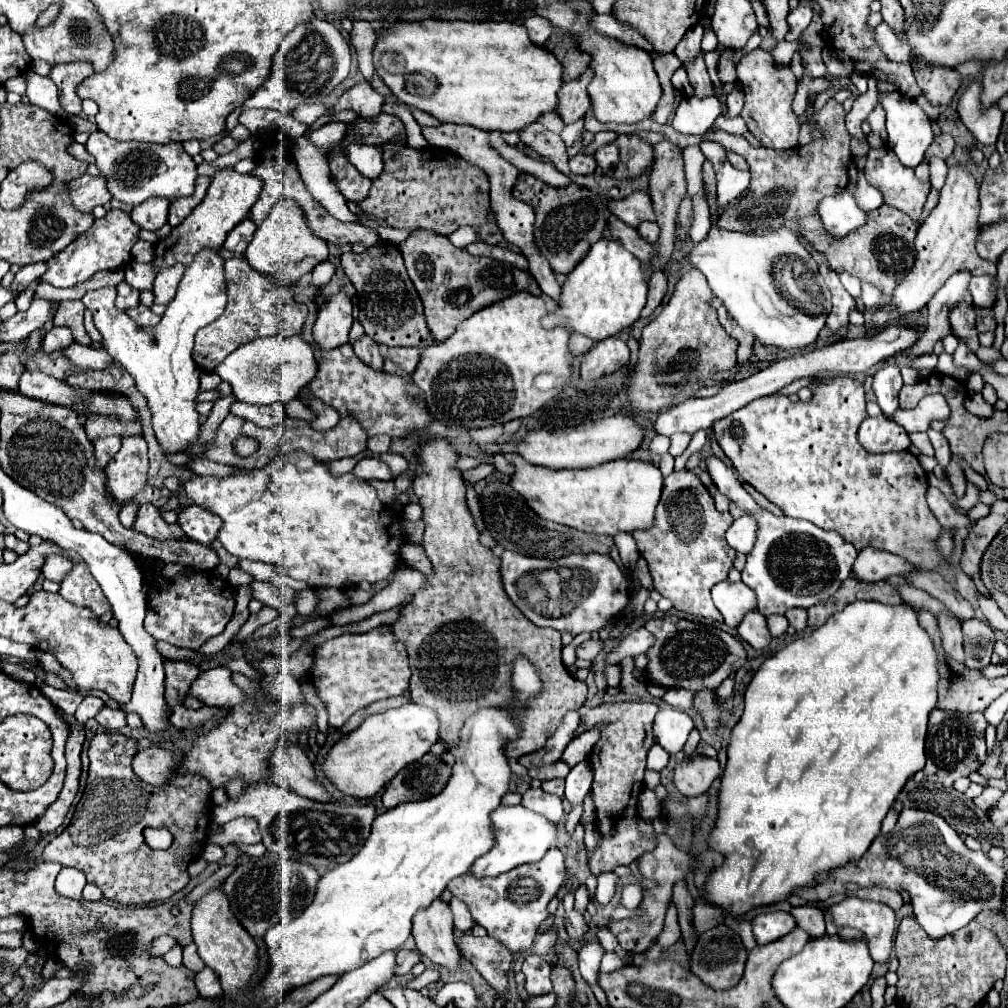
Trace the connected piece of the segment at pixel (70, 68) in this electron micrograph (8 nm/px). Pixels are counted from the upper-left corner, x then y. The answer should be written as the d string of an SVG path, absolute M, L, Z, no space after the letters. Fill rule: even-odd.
M78 62L78 64L56 64L52 66L50 78L52 82L58 86L58 98L62 108L68 114L80 114L82 112L82 100L76 94L76 86L92 76L92 66L86 62Z

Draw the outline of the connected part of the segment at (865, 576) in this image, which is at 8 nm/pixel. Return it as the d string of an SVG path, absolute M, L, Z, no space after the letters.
M868 546L858 552L858 558L856 558L852 570L864 582L880 582L888 576L910 572L910 570L914 570L914 566L910 562L904 562L904 558L900 558L896 554L872 550Z

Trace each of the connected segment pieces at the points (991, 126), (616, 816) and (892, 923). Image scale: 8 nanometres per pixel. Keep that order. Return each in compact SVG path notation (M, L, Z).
M978 82L970 84L970 88L960 98L958 112L964 126L974 134L974 138L984 146L990 146L990 144L996 144L1004 112L998 106L982 110L980 92L982 92L982 86Z
M624 700L624 702L602 702L600 706L588 710L582 716L582 726L586 730L600 728L600 740L588 756L588 764L594 770L592 800L596 804L596 828L600 830L600 842L590 854L590 870L594 876L600 872L612 872L612 868L624 864L628 866L644 852L654 850L656 838L644 836L638 830L638 794L644 788L644 768L646 754L654 744L652 722L658 706L646 700Z
M850 896L840 904L832 906L832 916L836 928L850 926L864 934L874 962L878 964L888 962L896 932L896 918L890 906Z

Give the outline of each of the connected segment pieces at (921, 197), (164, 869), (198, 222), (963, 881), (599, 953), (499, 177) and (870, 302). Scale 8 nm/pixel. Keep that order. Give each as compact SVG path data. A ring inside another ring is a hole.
M884 144L882 148L870 148L868 156L866 156L866 164L864 164L864 174L866 174L866 180L878 188L884 196L884 204L890 204L898 210L902 210L904 214L908 214L912 220L918 220L920 214L922 214L922 206L926 202L926 196L930 192L930 182L924 182L920 178L916 178L914 170L904 166L896 154L892 154L892 150L888 150L888 146Z
M104 732L92 738L88 748L90 774L86 780L86 790L82 794L82 800L76 804L70 826L44 848L44 860L60 862L62 866L72 866L82 870L86 874L86 880L102 890L104 898L120 902L124 906L146 904L152 900L168 900L176 892L180 892L190 880L186 868L202 854L202 848L208 842L208 828L210 828L210 794L212 794L210 782L204 780L202 776L186 774L178 778L172 776L168 786L162 788L150 786L132 772L132 758L136 752L138 752L136 740L118 732ZM144 828L168 828L174 836L172 846L166 850L152 850L144 840L142 834Z
M224 168L218 170L216 176L212 178L212 184L204 196L204 200L196 206L196 210L192 210L192 214L188 214L188 218L184 218L184 222L176 228L170 230L170 234L166 238L160 238L154 246L154 258L152 258L152 268L156 272L168 268L170 264L178 262L184 266L192 264L192 258L208 248L220 248L228 236L228 232L240 224L244 218L248 218L252 204L258 200L258 194L262 190L262 180L258 180L256 176L250 174L238 174L232 168ZM174 256L174 262L172 262Z
M906 808L906 810L902 810L900 820L894 826L894 830L890 834L876 836L876 840L870 844L870 848L866 850L866 854L862 856L860 862L834 870L834 874L828 880L824 880L822 884L818 884L814 888L798 890L796 896L804 898L806 902L808 900L810 902L824 902L830 896L838 894L840 890L854 892L858 888L868 888L868 886L880 886L880 888L888 888L894 892L906 890L910 894L916 920L932 938L942 938L946 934L952 934L952 932L964 928L972 918L976 918L978 912L1000 908L1000 904L1004 900L1002 886L1006 884L1006 870L1002 866L994 864L986 854L968 850L964 846L962 838L952 828L950 830L948 828L950 826L934 812Z
M588 938L584 940L584 944L578 950L578 966L580 966L580 974L586 982L596 984L596 974L600 968L600 960L604 956L604 948L600 946L598 938Z
M444 122L440 124L438 128L422 128L422 134L424 138L432 144L432 146L438 146L438 148L446 148L446 150L452 150L454 154L462 156L464 160L472 162L474 166L482 168L488 178L490 178L490 198L492 198L492 210L494 210L494 216L496 216L496 222L500 226L500 230L504 232L504 238L518 246L520 252L526 256L528 260L528 270L530 274L536 278L540 290L554 298L554 300L560 300L560 284L556 282L556 276L548 264L548 260L540 254L538 246L534 244L534 210L532 206L528 206L526 202L518 200L512 196L512 188L516 184L516 178L518 178L518 170L516 166L512 166L508 160L504 160L488 142L488 132L484 130L476 130L474 126L458 126L458 124L450 124L450 122Z
M861 282L862 303L865 307L876 307L880 303L881 292L868 282Z

